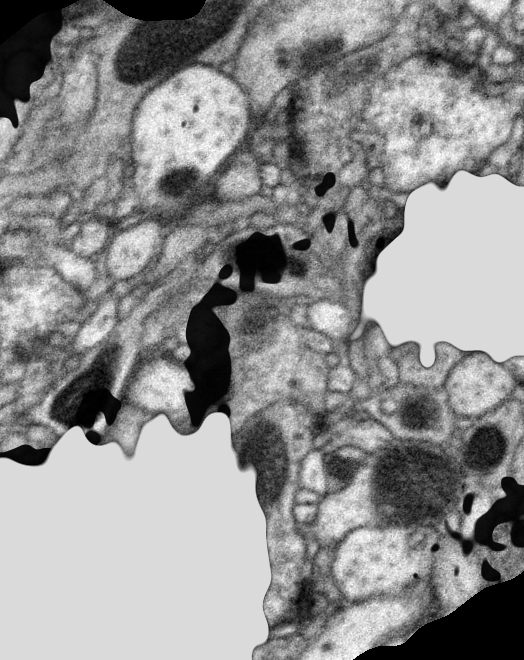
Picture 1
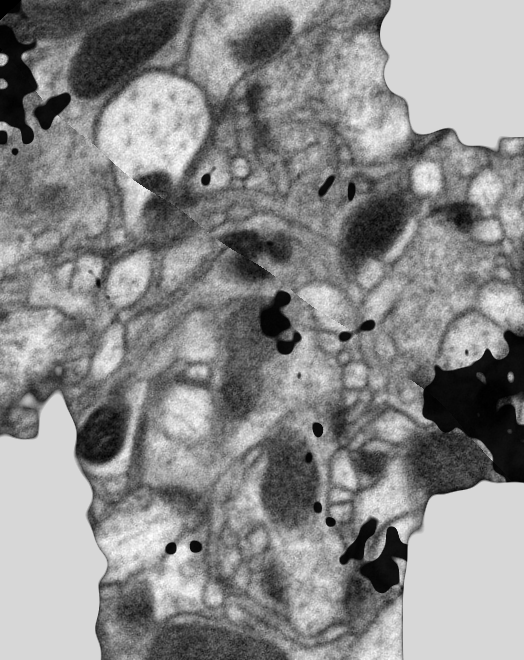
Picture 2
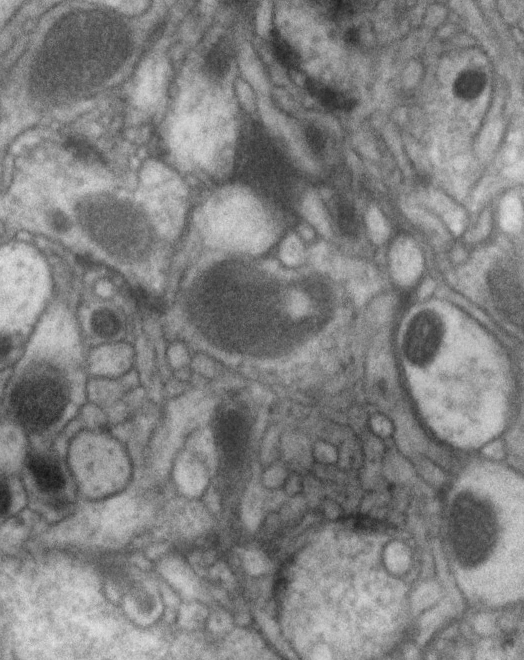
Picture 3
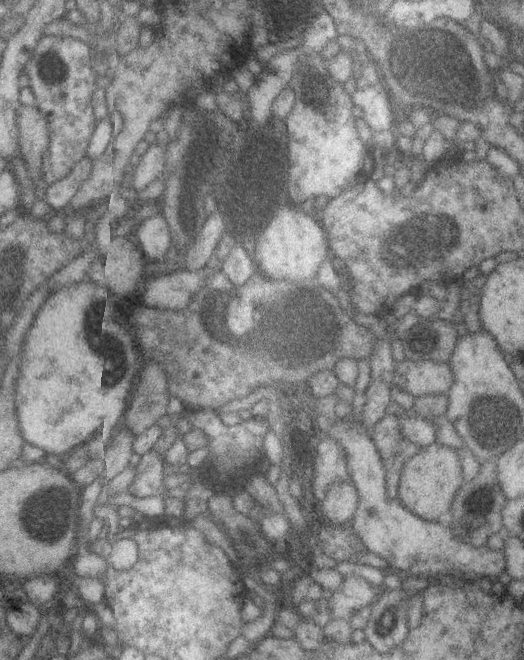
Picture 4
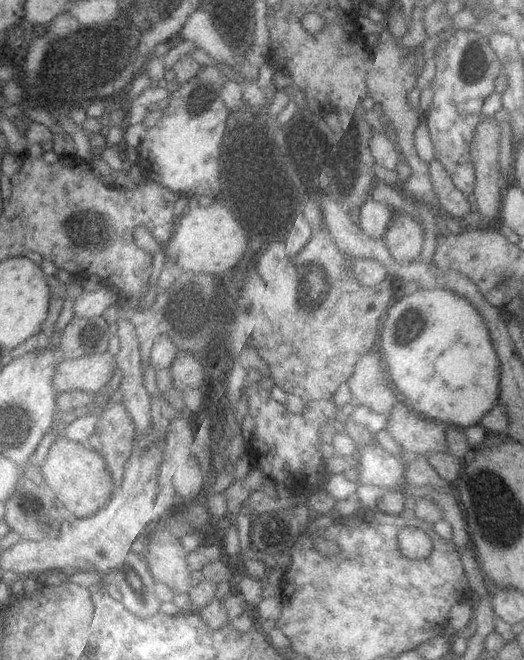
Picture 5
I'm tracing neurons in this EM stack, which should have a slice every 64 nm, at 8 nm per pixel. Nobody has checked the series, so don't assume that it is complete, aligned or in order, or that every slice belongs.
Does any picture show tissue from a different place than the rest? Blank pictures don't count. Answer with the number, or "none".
none

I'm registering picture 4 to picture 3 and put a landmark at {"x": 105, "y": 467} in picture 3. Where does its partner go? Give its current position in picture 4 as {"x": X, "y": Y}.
{"x": 424, "y": 487}

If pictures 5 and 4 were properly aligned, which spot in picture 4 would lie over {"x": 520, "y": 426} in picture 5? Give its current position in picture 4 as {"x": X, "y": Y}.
{"x": 4, "y": 454}

